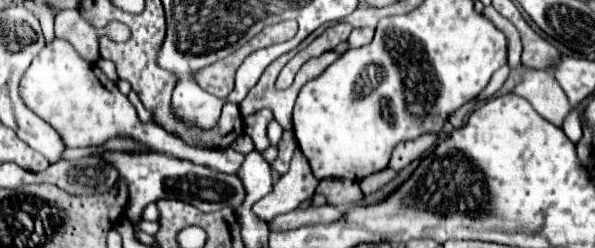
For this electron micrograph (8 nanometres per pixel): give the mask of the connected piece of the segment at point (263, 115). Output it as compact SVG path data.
M263 108L259 112L255 112L253 116L243 118L245 122L245 132L251 136L255 149L263 151L271 142L267 138L267 124L273 120L273 112L269 108Z

